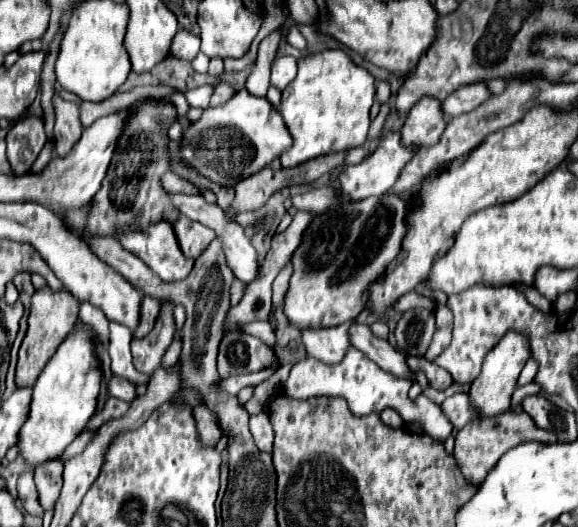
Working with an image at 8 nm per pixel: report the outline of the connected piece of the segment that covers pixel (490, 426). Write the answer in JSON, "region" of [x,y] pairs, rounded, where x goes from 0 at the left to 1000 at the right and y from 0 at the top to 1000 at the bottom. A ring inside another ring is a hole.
{"region":[[[874,780],[856,791],[825,791],[808,810],[801,810],[787,829],[787,856],[784,867],[794,879],[798,898],[815,917],[832,917],[843,898],[856,886],[856,879],[867,871],[870,860],[877,860],[884,848],[912,841],[912,837],[933,837],[933,841],[964,841],[964,825],[953,818],[933,814],[922,795],[912,784],[888,784]]]}

